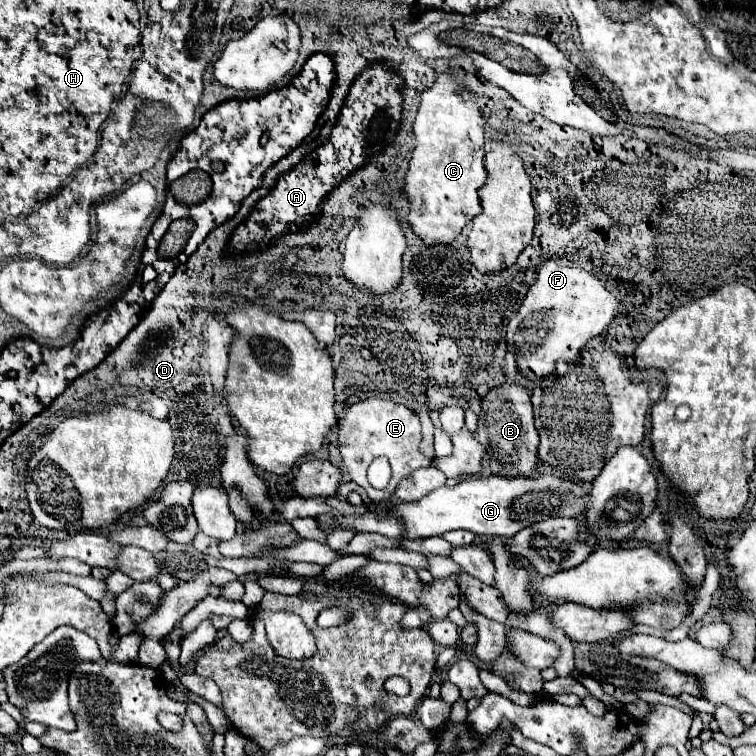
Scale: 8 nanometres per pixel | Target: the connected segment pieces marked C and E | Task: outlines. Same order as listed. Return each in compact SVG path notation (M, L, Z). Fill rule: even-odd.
M452 70L438 74L436 82L422 92L414 120L416 148L406 172L406 192L412 204L408 222L426 244L450 244L466 222L480 212L478 188L488 178L484 166L484 122L478 96Z
M368 398L368 400L352 404L346 412L346 418L340 422L338 440L340 440L340 454L342 454L342 460L344 460L344 466L346 466L350 480L356 482L358 486L362 486L372 502L388 500L396 492L398 484L404 478L408 478L414 470L432 466L432 458L424 456L420 450L422 426L420 426L418 414L406 406L394 404L390 400ZM378 456L386 456L392 466L392 478L384 490L372 488L366 480L366 470L368 470L370 462Z

